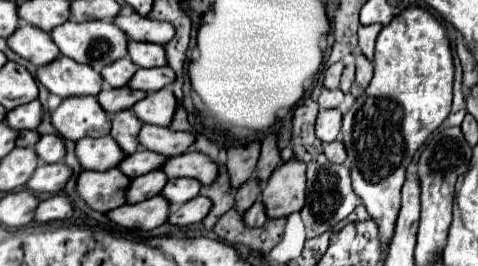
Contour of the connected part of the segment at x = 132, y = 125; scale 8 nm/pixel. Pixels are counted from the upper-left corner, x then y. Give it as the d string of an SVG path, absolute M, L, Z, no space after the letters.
M131 109L127 111L119 111L111 117L113 121L113 129L111 129L111 137L117 139L117 143L121 145L121 149L131 155L133 151L137 151L139 143L137 143L137 131L141 131L143 123L133 115Z

